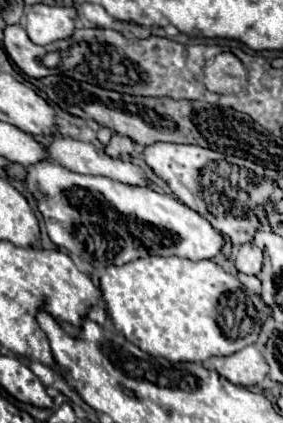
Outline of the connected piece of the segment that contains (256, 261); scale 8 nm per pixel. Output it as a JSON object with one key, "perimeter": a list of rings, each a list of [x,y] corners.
{"perimeter":[[[245,243],[235,253],[235,265],[245,275],[257,275],[263,267],[263,251],[253,243]]]}

